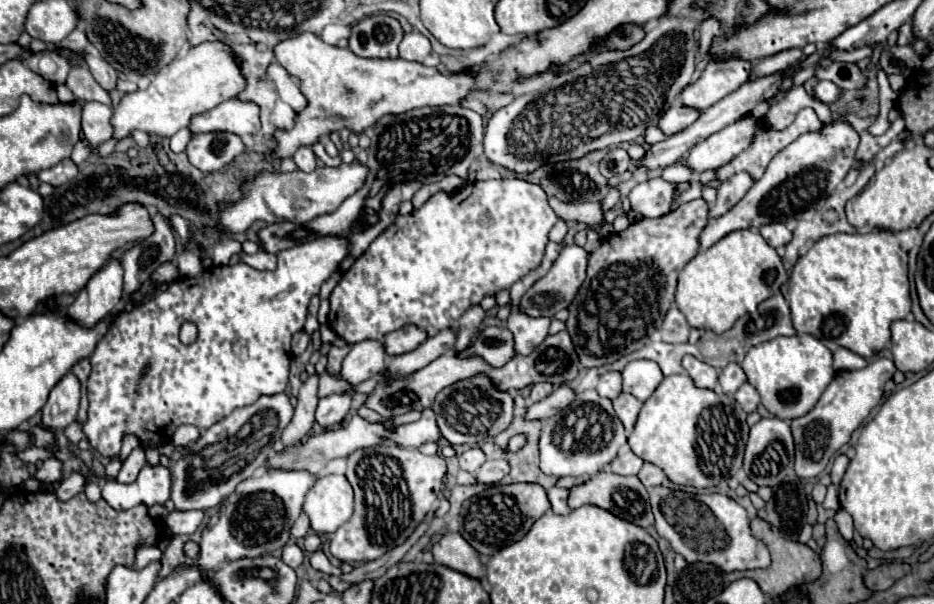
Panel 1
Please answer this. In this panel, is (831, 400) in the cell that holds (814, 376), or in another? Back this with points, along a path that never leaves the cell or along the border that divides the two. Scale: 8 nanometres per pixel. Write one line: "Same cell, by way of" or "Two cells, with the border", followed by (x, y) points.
Two cells, with the border (790, 423), (808, 414), (815, 407), (827, 386), (833, 381), (836, 372)

